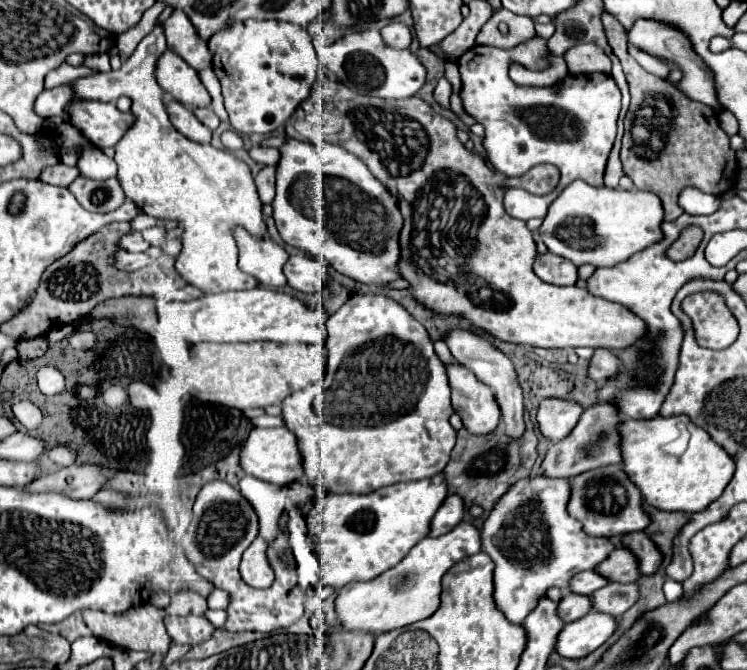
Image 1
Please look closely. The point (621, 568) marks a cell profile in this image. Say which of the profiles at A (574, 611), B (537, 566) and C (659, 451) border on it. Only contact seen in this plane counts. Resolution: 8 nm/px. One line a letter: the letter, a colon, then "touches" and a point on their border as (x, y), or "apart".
A: apart
B: touches (603, 559)
C: apart

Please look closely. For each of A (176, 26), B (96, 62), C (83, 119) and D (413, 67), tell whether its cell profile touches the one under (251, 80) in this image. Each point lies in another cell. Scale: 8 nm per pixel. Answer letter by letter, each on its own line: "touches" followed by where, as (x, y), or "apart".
A: touches (210, 54)
B: apart
C: apart
D: touches (317, 56)

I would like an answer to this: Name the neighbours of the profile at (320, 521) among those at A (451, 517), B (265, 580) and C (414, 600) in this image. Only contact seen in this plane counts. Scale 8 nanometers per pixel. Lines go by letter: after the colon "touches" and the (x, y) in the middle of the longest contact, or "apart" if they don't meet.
A: touches (434, 514)
B: apart
C: touches (386, 570)

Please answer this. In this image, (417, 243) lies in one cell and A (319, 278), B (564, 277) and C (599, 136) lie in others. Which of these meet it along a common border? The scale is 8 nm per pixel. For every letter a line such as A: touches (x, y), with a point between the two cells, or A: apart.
A: apart
B: touches (546, 281)
C: touches (525, 189)

